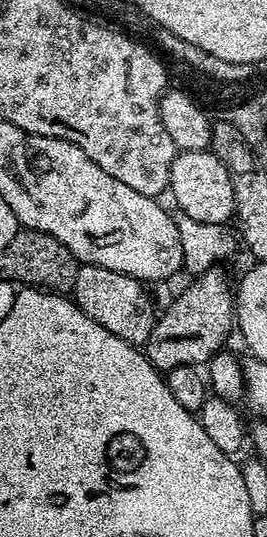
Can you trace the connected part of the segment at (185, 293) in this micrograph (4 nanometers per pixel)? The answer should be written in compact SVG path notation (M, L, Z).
M217 265L209 268L208 271L197 274L191 281L190 286L181 289L175 294L172 305L163 310L154 322L152 335L144 346L146 357L159 372L167 373L176 367L184 365L199 366L207 364L211 358L218 352L223 350L223 345L229 335L233 332L236 323L236 301L232 283L228 281L228 277L223 266Z

